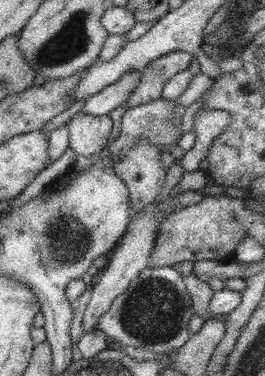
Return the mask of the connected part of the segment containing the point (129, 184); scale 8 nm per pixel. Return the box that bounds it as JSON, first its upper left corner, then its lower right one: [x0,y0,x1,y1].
[113,140,166,212]

